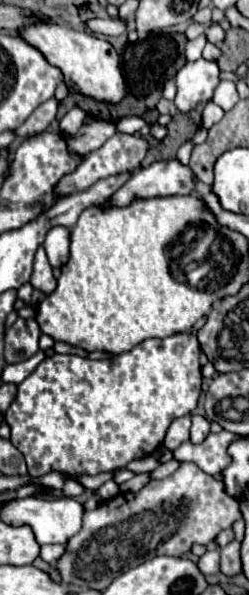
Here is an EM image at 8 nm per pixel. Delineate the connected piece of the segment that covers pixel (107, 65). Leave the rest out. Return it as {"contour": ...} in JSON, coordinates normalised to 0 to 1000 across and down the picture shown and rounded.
{"contour":[[[209,35],[80,49],[80,59],[96,69],[161,82],[161,89],[193,99],[193,106],[209,106],[257,123],[257,136],[281,156],[321,156],[418,173],[482,173],[482,166],[498,163],[506,146],[482,119],[482,96],[434,69],[394,66],[345,52],[305,52],[265,39],[209,39]]]}

